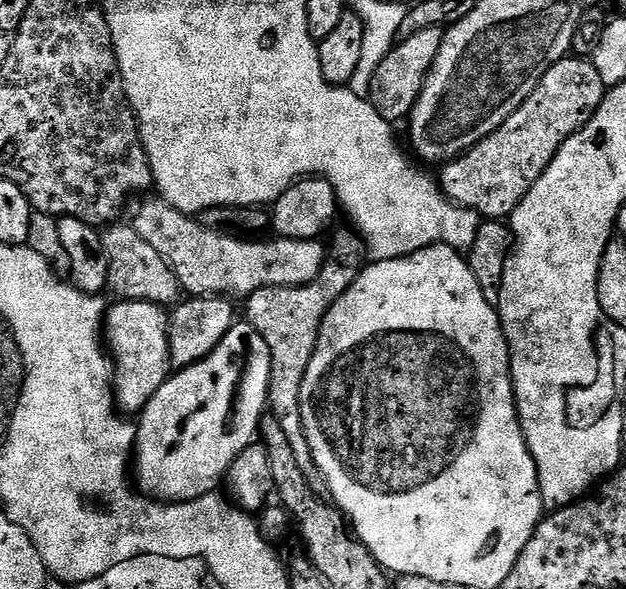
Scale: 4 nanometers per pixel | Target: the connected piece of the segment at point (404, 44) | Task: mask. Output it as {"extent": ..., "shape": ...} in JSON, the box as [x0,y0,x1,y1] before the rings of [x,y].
{"extent":[369,29,443,122],"shape":[[[443,29],[420,30],[420,34],[412,34],[412,38],[398,40],[394,49],[386,55],[384,62],[376,66],[376,74],[372,74],[372,86],[370,87],[369,102],[380,114],[380,118],[397,122],[405,121],[410,111],[416,106],[416,102],[422,93],[424,82],[436,62],[436,54],[440,54],[440,42]]]}

